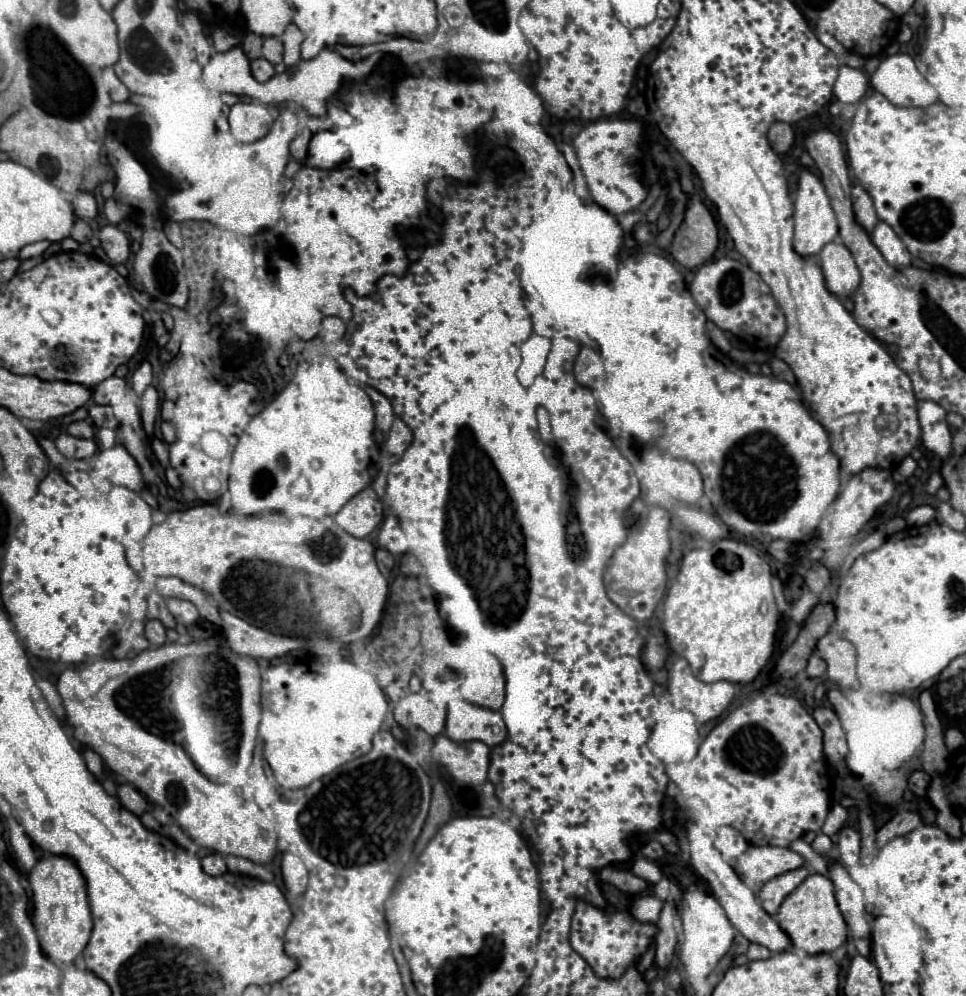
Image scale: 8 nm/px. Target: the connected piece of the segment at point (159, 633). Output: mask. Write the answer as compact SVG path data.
M151 619L151 621L147 621L147 625L145 625L145 637L149 639L149 643L151 643L153 647L159 647L159 645L163 645L163 643L167 641L163 623L161 623L161 621L157 621L157 619Z

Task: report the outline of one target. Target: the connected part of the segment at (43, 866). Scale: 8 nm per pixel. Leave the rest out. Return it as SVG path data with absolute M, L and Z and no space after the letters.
M43 855L29 871L29 883L33 889L35 905L33 923L43 953L47 953L47 957L51 957L55 963L73 963L73 959L85 949L93 929L83 873L67 855Z

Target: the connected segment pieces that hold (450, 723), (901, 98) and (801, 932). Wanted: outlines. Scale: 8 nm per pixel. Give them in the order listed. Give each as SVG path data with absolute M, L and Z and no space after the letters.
M457 699L447 707L445 735L453 741L483 741L495 747L505 741L507 727L499 711Z
M907 53L885 57L871 75L871 85L899 107L927 107L939 99Z
M819 873L809 875L793 893L789 893L783 905L777 911L777 921L781 929L789 935L793 949L803 951L807 955L833 953L847 939L847 925L835 901L833 883Z

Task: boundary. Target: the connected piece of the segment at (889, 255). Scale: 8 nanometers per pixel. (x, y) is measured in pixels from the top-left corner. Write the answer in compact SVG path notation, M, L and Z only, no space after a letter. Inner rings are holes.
M879 221L879 225L871 231L871 241L881 251L881 255L885 257L887 263L891 263L899 269L903 269L911 263L909 251L905 249L901 239L895 235L895 231L885 221Z

